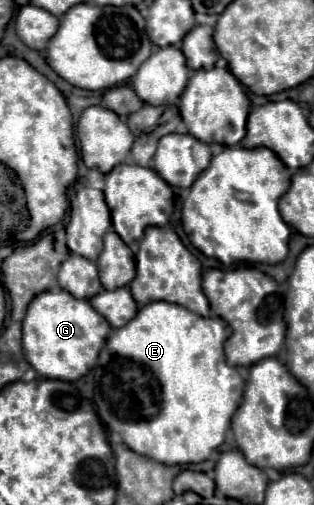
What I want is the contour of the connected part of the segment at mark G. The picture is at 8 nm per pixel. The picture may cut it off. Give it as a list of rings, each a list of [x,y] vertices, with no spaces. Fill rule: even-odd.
[[[66,290],[38,294],[22,322],[22,348],[30,366],[42,378],[74,382],[86,376],[98,362],[98,352],[106,342],[110,324],[88,300],[78,300]]]

